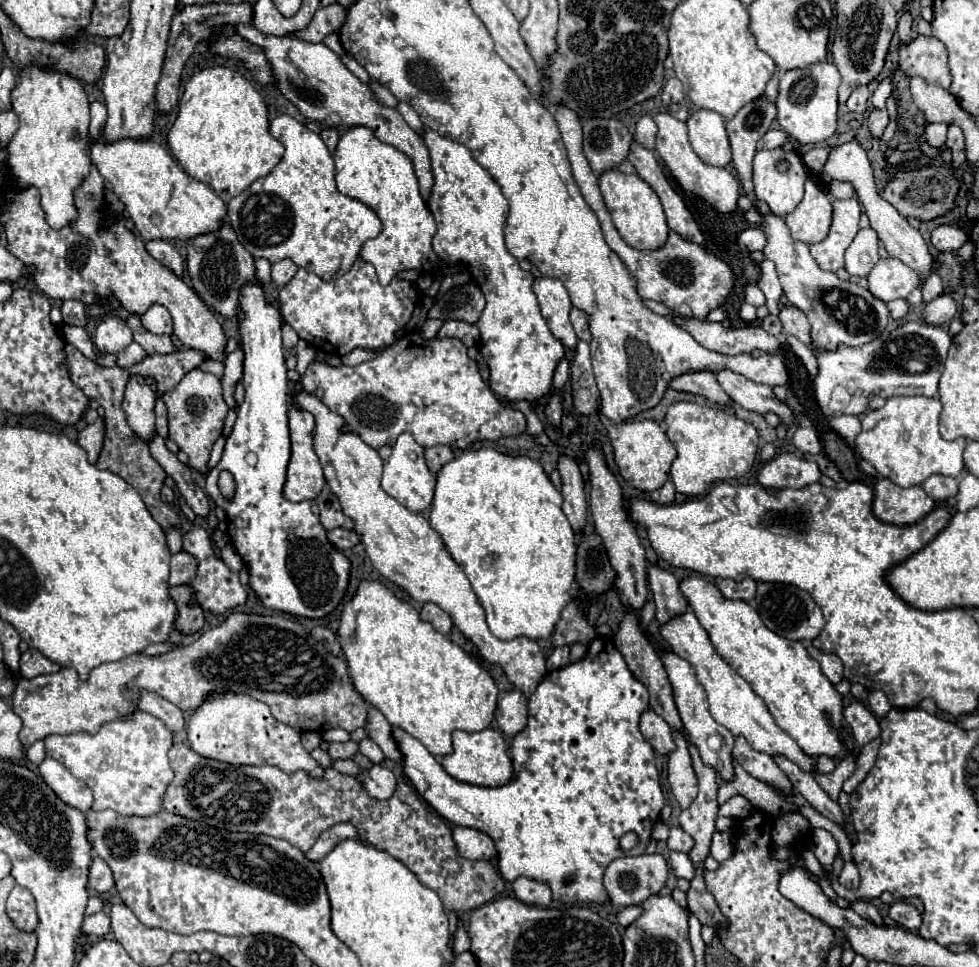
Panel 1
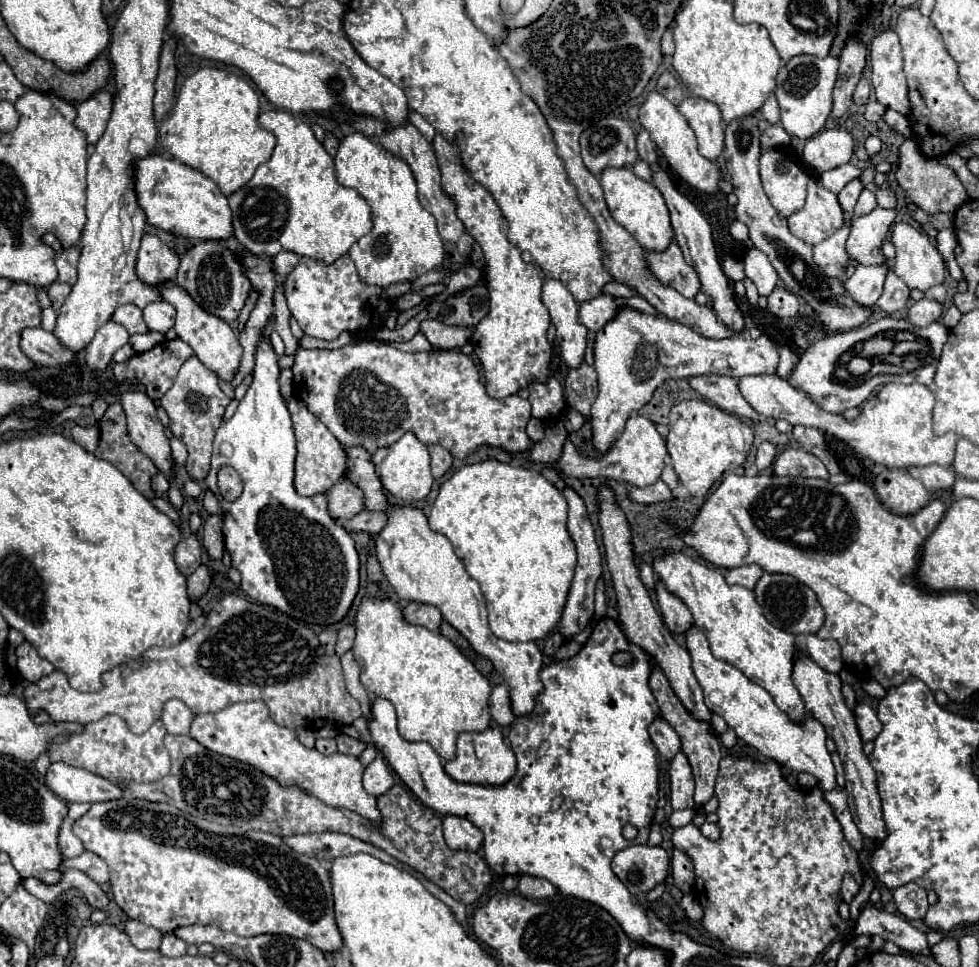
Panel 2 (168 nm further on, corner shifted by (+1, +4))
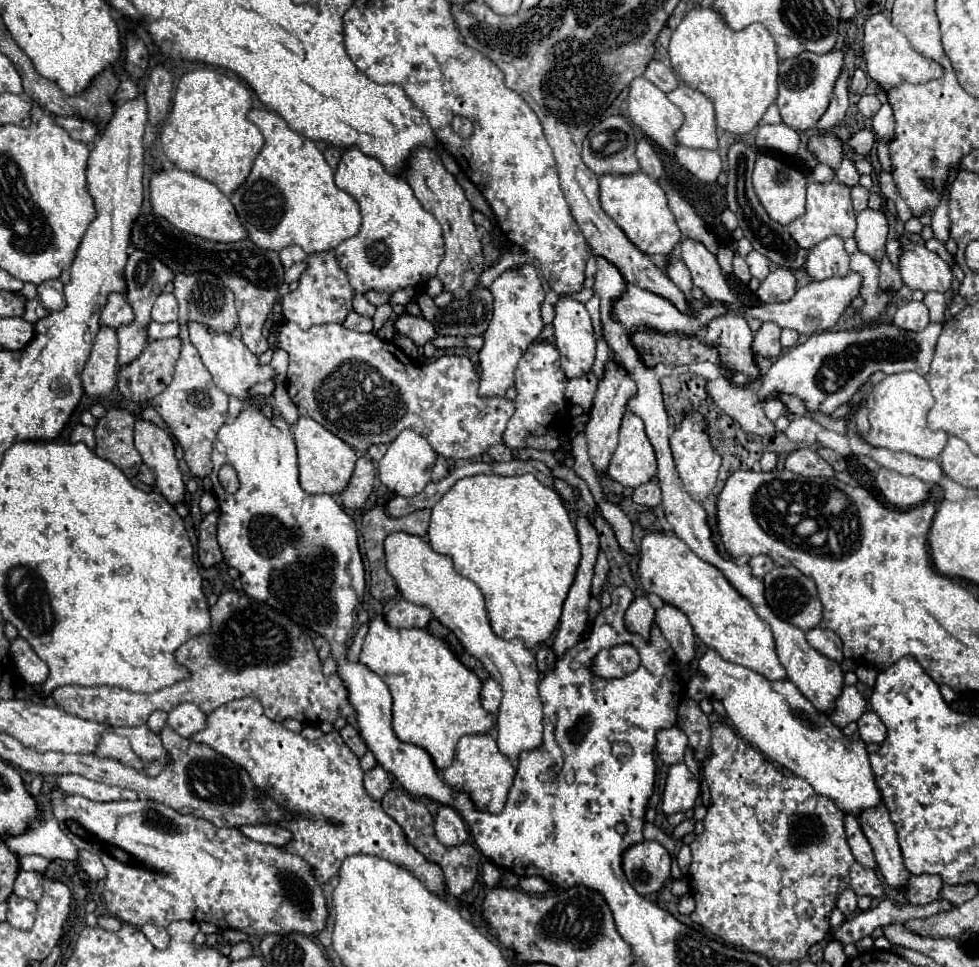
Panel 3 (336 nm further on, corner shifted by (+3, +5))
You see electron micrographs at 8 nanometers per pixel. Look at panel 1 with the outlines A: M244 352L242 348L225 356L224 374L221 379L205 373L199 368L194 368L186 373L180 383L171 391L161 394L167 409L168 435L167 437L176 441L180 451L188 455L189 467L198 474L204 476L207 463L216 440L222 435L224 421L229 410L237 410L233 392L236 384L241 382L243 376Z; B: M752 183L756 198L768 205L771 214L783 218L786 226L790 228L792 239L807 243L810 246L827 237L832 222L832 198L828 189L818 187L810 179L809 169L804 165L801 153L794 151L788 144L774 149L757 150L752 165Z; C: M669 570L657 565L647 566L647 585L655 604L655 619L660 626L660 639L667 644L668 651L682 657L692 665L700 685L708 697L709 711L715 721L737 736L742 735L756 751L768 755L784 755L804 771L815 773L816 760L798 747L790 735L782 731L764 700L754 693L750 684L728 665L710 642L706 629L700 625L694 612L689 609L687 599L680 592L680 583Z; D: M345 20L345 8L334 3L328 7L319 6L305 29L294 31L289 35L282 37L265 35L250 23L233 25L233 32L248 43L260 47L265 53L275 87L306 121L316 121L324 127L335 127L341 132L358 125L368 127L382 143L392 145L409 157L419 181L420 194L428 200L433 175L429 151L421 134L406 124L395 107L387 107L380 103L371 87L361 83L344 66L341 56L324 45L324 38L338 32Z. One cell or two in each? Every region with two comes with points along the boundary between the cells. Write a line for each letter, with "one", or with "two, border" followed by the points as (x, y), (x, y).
A: two, border (221, 379), (222, 397), (229, 409)
B: two, border (808, 176), (804, 181), (804, 192), (801, 200), (790, 212), (782, 217)
C: two, border (688, 609), (672, 616), (661, 624)
D: two, border (288, 35), (308, 42), (322, 42)

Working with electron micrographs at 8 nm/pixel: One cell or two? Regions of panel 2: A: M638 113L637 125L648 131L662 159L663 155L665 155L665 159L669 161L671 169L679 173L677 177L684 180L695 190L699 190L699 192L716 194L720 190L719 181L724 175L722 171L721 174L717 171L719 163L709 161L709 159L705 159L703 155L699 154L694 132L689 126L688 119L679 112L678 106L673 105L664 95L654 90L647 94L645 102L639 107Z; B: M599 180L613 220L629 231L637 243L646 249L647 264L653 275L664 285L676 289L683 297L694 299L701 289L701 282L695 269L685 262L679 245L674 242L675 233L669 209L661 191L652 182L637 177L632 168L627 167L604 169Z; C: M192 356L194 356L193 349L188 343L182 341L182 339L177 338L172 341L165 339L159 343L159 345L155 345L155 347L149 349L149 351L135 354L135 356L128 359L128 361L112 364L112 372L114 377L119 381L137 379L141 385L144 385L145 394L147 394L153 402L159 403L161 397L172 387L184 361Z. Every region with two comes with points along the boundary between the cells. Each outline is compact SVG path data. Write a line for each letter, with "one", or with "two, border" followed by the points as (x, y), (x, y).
A: one
B: two, border (673, 242), (663, 250), (650, 250), (646, 252)
C: one

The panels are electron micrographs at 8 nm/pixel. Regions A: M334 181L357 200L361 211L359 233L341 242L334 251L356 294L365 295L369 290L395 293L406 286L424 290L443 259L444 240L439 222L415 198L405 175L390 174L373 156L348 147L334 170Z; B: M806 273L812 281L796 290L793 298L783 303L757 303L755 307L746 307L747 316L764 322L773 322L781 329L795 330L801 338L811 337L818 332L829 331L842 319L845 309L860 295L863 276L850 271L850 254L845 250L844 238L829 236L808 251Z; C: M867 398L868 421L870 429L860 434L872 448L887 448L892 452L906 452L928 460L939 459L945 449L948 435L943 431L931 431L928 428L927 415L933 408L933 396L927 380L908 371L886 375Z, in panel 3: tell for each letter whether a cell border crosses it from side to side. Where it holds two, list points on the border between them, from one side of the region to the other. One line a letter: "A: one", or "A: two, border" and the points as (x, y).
A: one
B: two, border (849, 270), (841, 276), (812, 280)
C: one

